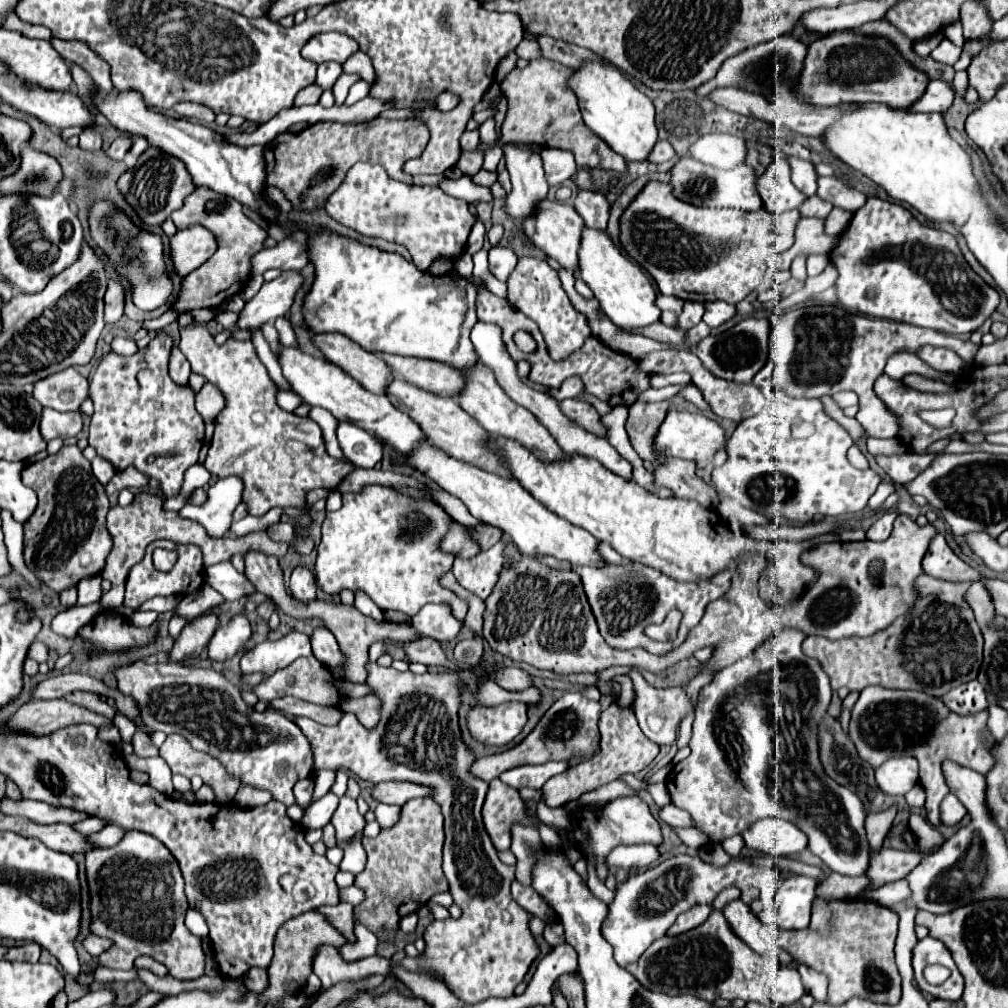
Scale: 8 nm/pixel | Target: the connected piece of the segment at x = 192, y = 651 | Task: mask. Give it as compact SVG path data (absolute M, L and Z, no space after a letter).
M205 615L205 617L197 617L191 623L187 623L179 635L179 639L175 641L171 651L169 651L169 659L171 661L184 661L185 657L191 655L199 655L205 645L209 643L209 639L213 637L217 629L217 617L215 615Z

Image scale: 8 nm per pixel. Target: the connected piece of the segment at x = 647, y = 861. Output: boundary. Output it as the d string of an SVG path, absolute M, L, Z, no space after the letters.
M617 845L605 859L605 865L609 869L605 885L609 889L617 887L615 873L617 869L625 869L627 873L631 869L647 869L659 861L661 853L655 845Z

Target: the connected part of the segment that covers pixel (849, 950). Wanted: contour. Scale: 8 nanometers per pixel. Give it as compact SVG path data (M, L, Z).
M863 897L835 901L831 909L835 909L835 929L831 929L827 937L815 933L811 927L799 931L779 929L775 945L787 951L793 959L827 975L829 1005L843 1005L851 997L863 997L869 1001L899 1001L901 975L893 953L899 915Z

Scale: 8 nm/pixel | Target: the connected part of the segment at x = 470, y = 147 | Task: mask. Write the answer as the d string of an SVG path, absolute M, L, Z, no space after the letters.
M478 129L472 131L466 130L460 138L460 145L466 151L474 151L477 149L481 145Z

